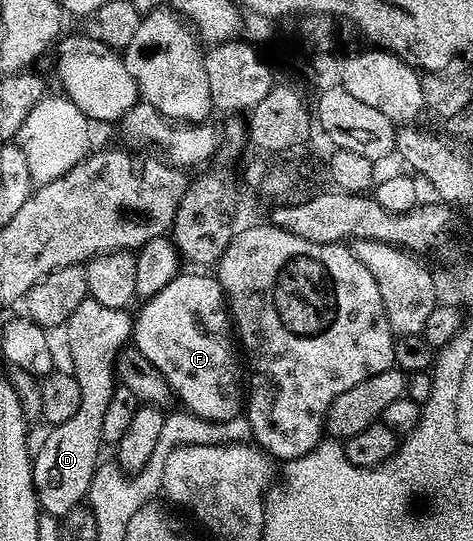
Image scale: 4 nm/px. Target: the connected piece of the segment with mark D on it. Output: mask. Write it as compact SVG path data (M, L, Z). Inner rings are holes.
M91 299L78 303L78 311L74 311L68 320L68 353L72 356L70 369L78 387L82 387L82 403L78 403L78 411L71 419L66 419L66 423L47 430L40 450L35 450L32 459L32 485L36 489L36 500L40 502L41 510L54 518L65 517L87 498L90 491L90 483L101 460L100 445L104 441L102 418L106 415L106 407L110 407L116 356L129 344L133 320L128 309L102 307L102 303Z

